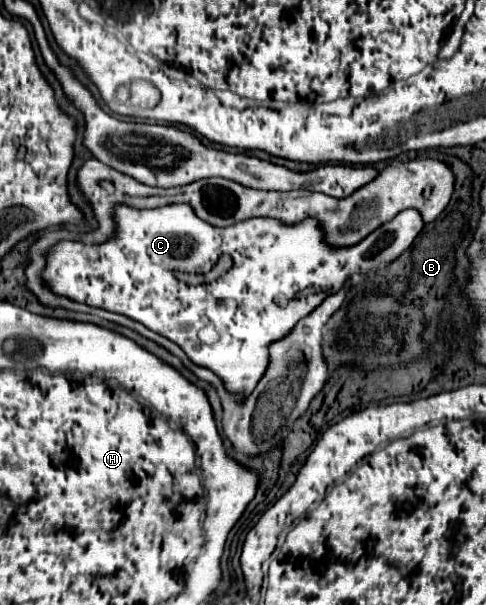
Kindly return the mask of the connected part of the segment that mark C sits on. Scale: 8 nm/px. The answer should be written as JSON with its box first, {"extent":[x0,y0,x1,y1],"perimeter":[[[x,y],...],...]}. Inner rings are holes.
{"extent":[41,203,423,397],"perimeter":[[[171,203],[165,207],[157,207],[157,209],[135,209],[129,205],[115,205],[115,213],[113,213],[113,221],[115,221],[115,233],[111,239],[107,239],[107,243],[81,243],[81,241],[57,241],[47,253],[45,253],[45,269],[41,273],[43,283],[47,285],[49,291],[67,297],[71,301],[77,303],[85,303],[89,307],[99,307],[111,313],[119,313],[125,315],[137,323],[143,323],[147,329],[151,329],[153,333],[159,333],[163,337],[167,337],[169,341],[177,343],[185,355],[201,367],[211,369],[219,379],[223,379],[223,385],[229,393],[233,395],[241,395],[247,397],[253,389],[255,383],[259,383],[259,379],[263,377],[263,373],[267,371],[269,365],[269,345],[275,341],[281,341],[281,337],[287,337],[287,333],[291,333],[291,329],[303,319],[307,317],[307,313],[311,313],[315,307],[319,307],[323,303],[323,299],[327,299],[329,295],[337,293],[347,281],[351,281],[353,275],[367,275],[371,269],[377,269],[383,263],[391,263],[395,261],[413,241],[415,237],[421,233],[423,229],[423,221],[421,215],[415,209],[407,209],[401,211],[395,219],[391,219],[389,223],[381,225],[379,229],[375,229],[373,233],[369,233],[363,241],[359,241],[359,245],[351,245],[351,247],[333,247],[325,241],[325,231],[321,227],[321,223],[317,219],[303,219],[295,225],[287,225],[279,219],[269,219],[269,217],[253,217],[247,221],[239,221],[235,225],[229,227],[213,227],[207,225],[203,219],[199,219],[195,215],[195,211],[191,209],[191,205],[183,205],[183,203]]]}

